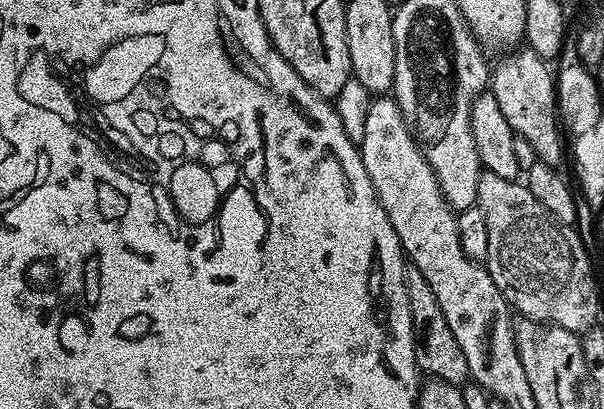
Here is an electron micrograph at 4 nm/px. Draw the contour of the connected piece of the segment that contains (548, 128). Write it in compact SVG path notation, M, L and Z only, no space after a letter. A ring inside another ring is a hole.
M514 49L499 61L492 71L492 94L500 105L500 113L508 117L515 135L524 137L538 154L541 162L558 167L564 153L564 135L560 130L558 97L555 76L550 73L547 60L529 49Z

